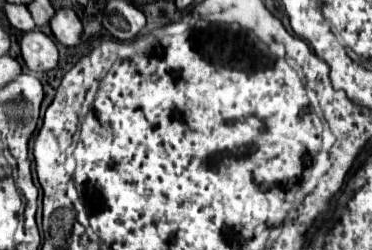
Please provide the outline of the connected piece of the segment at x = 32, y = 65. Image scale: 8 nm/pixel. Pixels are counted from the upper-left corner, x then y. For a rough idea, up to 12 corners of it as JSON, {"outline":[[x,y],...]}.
{"outline":[[39,29],[21,35],[29,71],[45,73],[59,61],[55,41]]}

